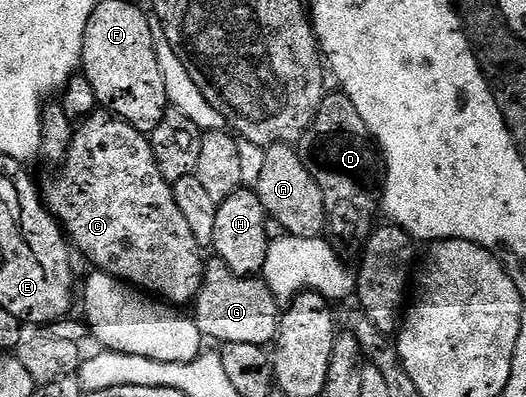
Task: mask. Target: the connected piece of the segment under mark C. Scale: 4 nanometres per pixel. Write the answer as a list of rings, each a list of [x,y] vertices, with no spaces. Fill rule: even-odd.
[[[97,109],[93,114],[88,115],[74,128],[67,160],[61,165],[59,176],[47,187],[47,200],[45,206],[52,215],[55,216],[60,227],[63,228],[66,238],[70,240],[75,247],[84,255],[91,259],[91,267],[109,273],[114,279],[121,279],[124,283],[160,300],[166,301],[171,305],[180,305],[179,303],[194,304],[195,296],[198,295],[203,284],[204,260],[199,260],[201,248],[199,242],[193,237],[193,229],[189,229],[189,221],[181,214],[181,209],[177,209],[177,201],[172,184],[161,177],[161,171],[157,169],[157,161],[153,157],[150,138],[144,132],[133,129],[133,125],[126,123],[124,119],[118,119],[106,109]]]

